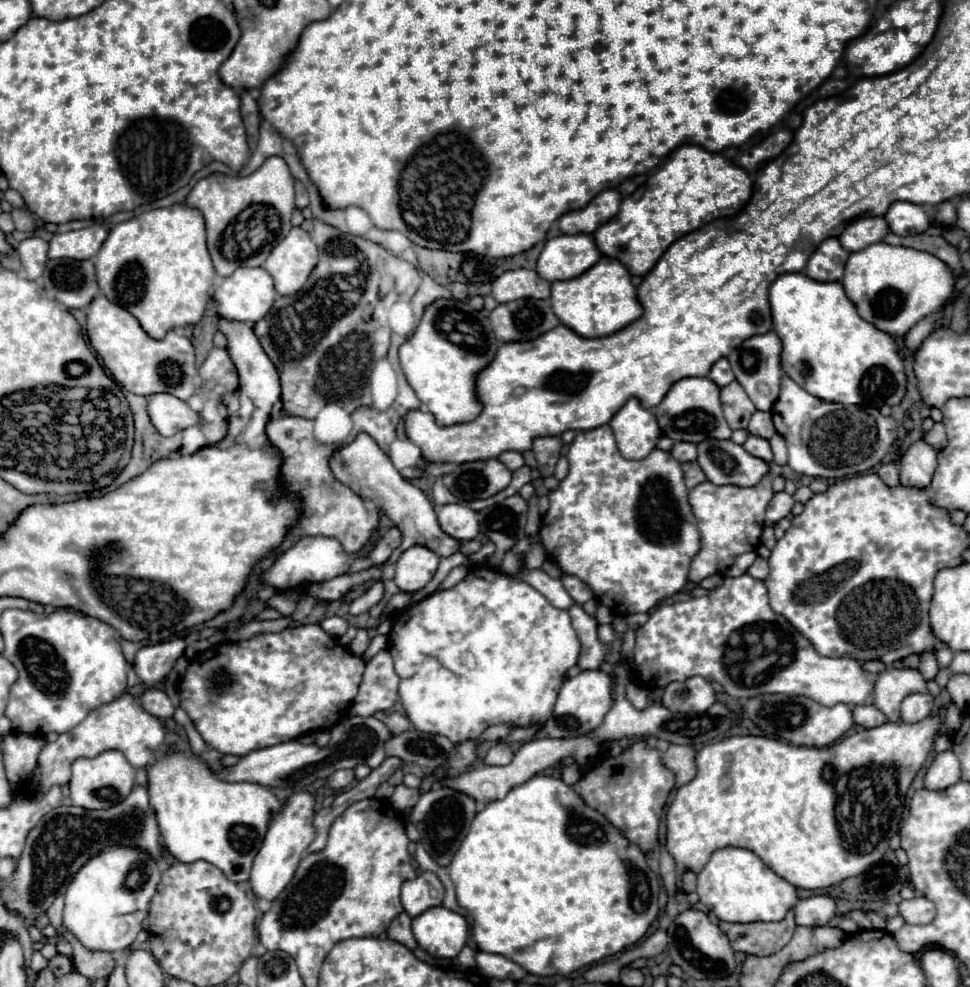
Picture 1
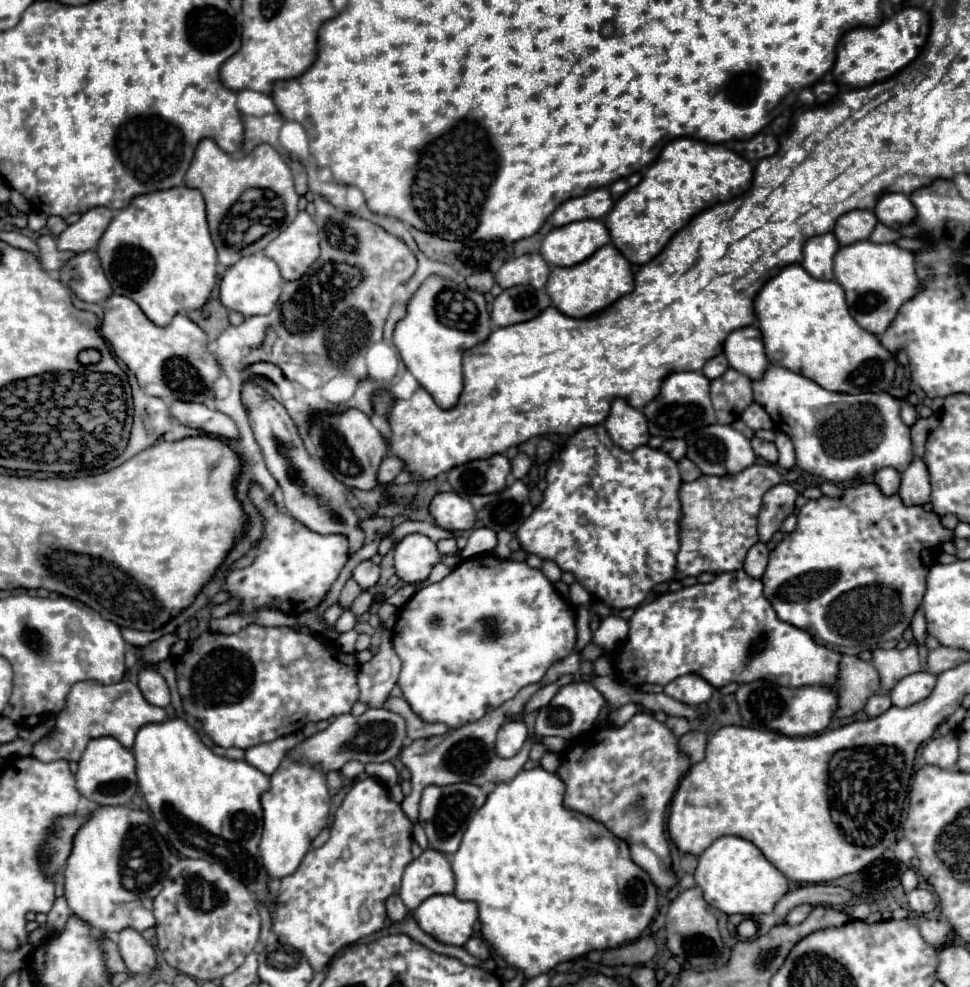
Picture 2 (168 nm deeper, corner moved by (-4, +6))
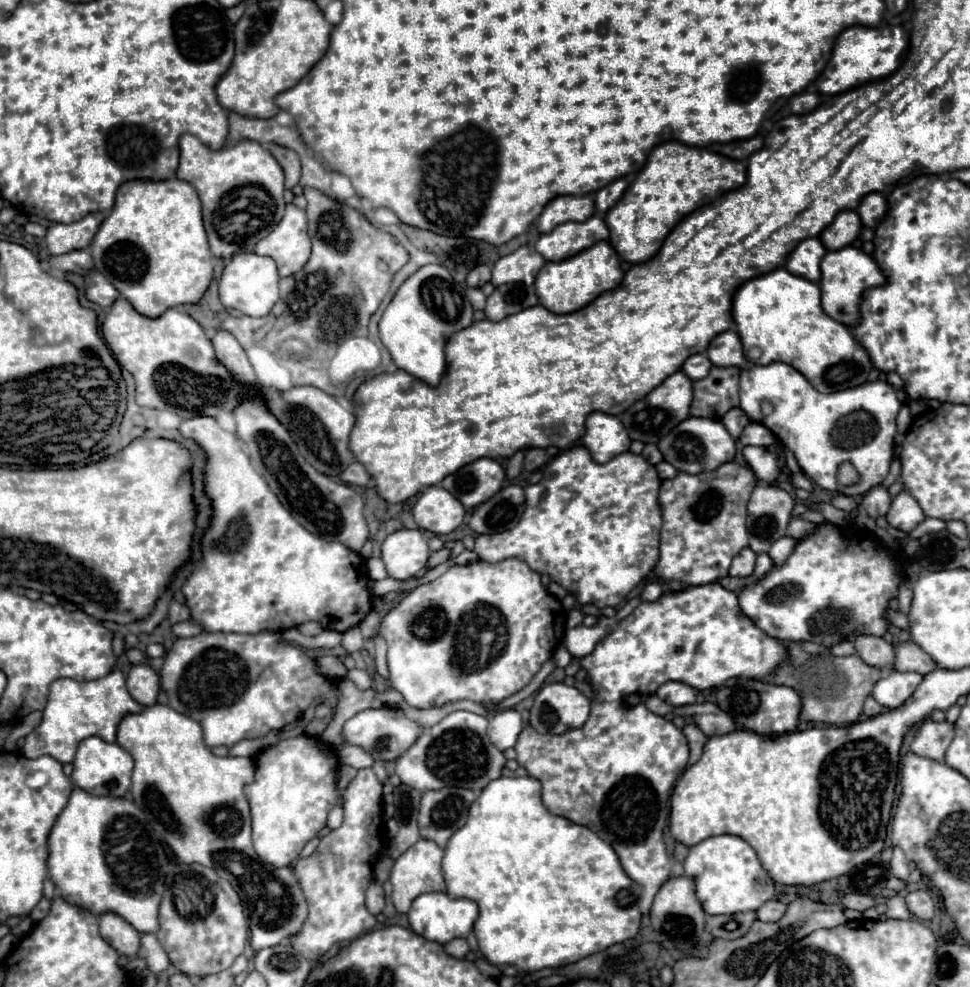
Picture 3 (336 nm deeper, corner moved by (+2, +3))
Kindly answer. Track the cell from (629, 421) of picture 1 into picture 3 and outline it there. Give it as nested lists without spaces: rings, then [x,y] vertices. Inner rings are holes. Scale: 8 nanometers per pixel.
[[[593,412],[589,414],[585,428],[587,432],[583,436],[583,444],[589,448],[591,456],[601,464],[609,462],[621,452],[627,452],[631,446],[631,438],[617,416]]]

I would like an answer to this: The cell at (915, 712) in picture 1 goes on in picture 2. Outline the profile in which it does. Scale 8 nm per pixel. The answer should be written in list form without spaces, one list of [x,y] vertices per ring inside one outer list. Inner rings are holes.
[[[919,671],[915,675],[907,675],[897,681],[893,691],[889,693],[891,703],[897,707],[909,707],[919,699],[925,699],[935,687],[935,675],[927,675],[927,671]]]

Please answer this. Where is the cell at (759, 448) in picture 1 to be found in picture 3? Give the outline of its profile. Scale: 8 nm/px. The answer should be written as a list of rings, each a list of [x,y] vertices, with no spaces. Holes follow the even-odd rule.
[[[745,446],[743,456],[759,480],[767,480],[769,484],[775,482],[779,476],[779,460],[771,450],[761,446]]]

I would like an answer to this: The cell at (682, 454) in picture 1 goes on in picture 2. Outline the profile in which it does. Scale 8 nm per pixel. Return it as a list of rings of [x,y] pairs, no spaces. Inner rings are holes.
[[[667,439],[663,445],[661,445],[661,451],[667,453],[671,459],[679,461],[685,457],[685,443],[683,439]]]

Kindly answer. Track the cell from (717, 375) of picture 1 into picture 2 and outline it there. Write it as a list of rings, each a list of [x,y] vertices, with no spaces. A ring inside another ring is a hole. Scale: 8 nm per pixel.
[[[721,353],[721,355],[715,355],[715,357],[711,357],[711,359],[707,359],[707,363],[703,365],[703,375],[707,377],[707,379],[717,379],[719,375],[723,375],[723,371],[727,371],[727,359],[725,359],[725,355]]]

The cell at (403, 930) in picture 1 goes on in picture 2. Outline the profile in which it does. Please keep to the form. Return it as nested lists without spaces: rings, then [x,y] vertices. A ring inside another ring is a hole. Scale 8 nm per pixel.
[[[397,895],[387,897],[387,901],[385,901],[385,909],[387,909],[387,917],[389,917],[393,923],[401,921],[401,919],[409,913],[407,907],[403,907],[403,901],[401,901]]]

